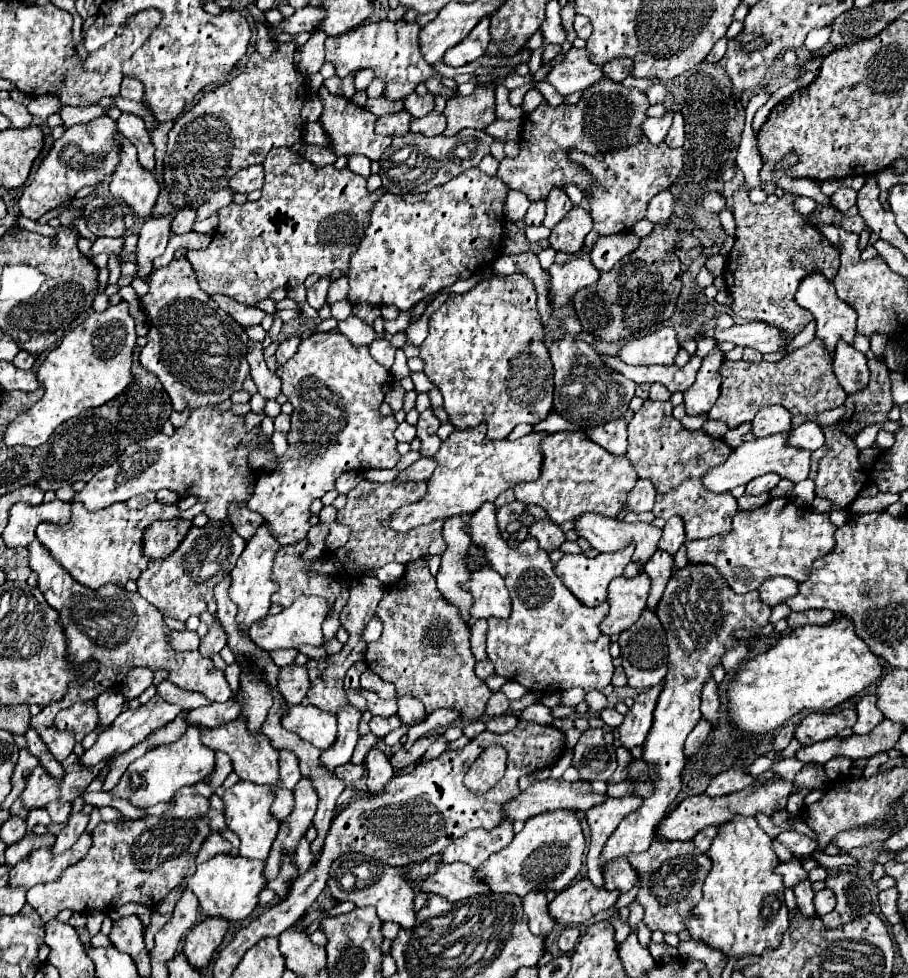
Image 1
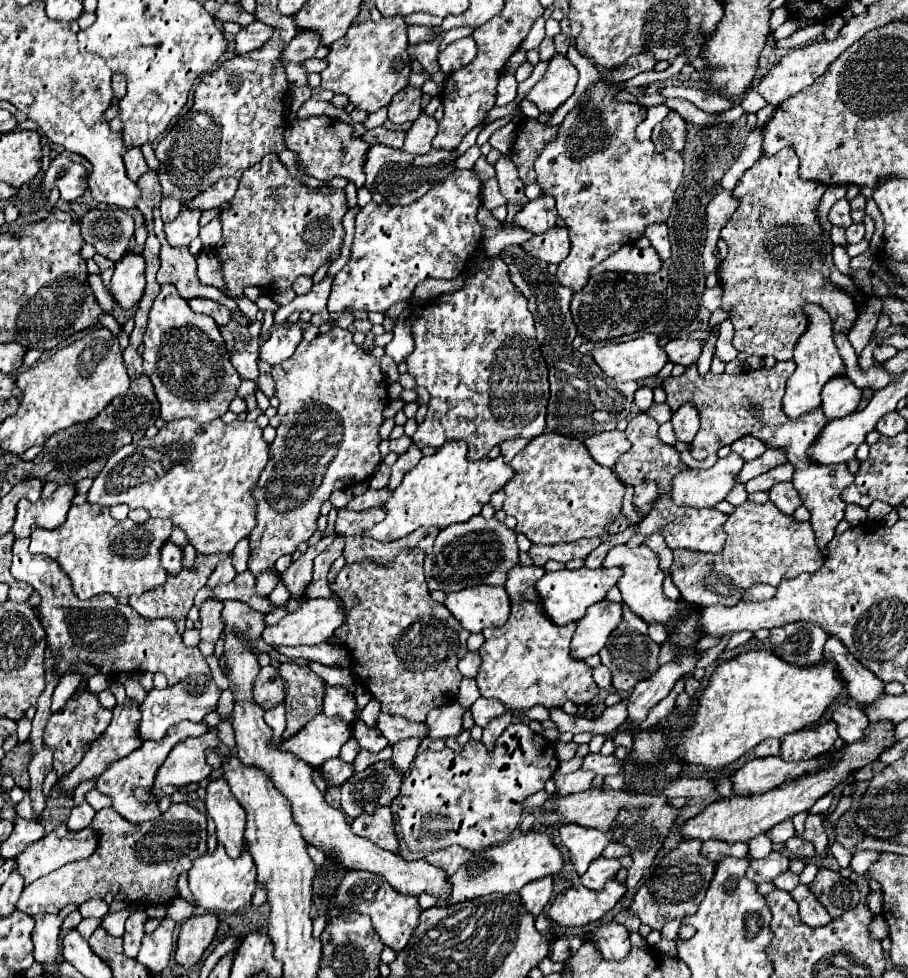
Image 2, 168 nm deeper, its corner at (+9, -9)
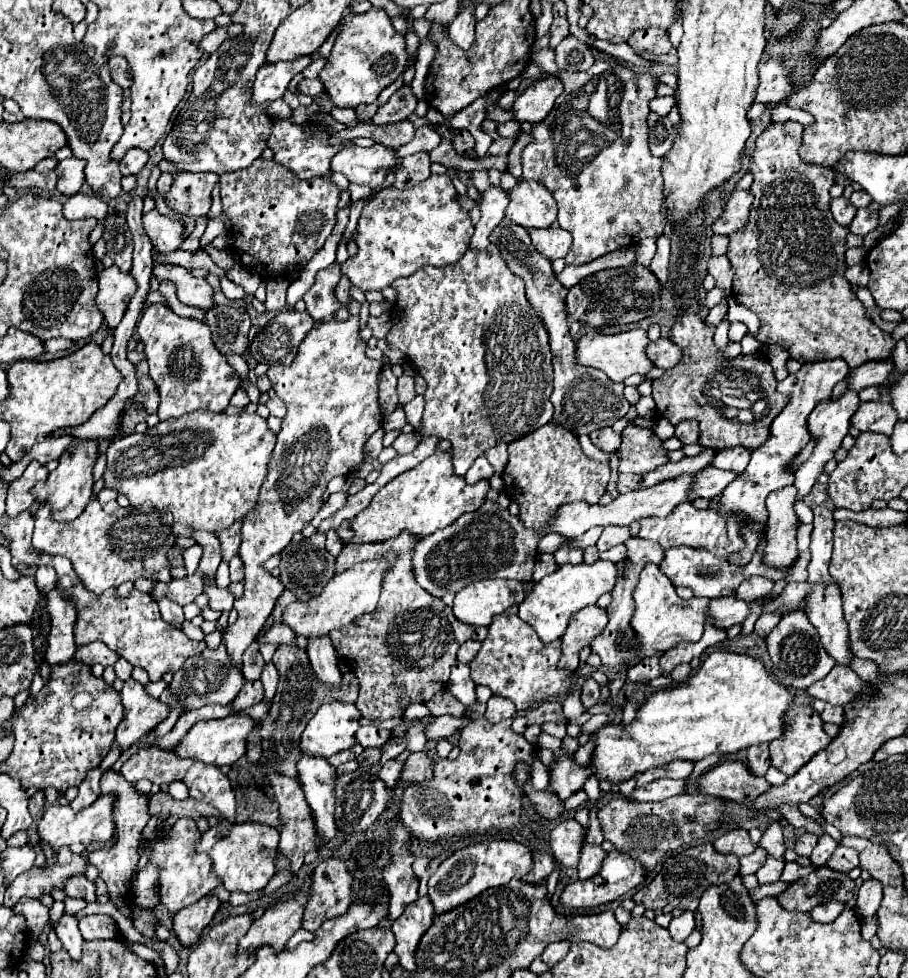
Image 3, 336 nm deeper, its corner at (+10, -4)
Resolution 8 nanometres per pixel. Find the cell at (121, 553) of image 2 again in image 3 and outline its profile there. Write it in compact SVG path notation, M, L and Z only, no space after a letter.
M90 498L88 506L84 512L74 520L74 522L54 522L50 520L50 506L40 506L38 512L34 514L34 536L32 536L32 546L36 552L46 552L46 554L58 554L64 556L72 562L78 578L82 580L84 588L102 594L108 588L116 588L122 582L136 582L138 578L150 578L150 580L160 580L160 582L170 582L170 566L166 560L166 552L174 544L174 532L172 532L172 518L170 514L158 514L158 510L152 512L142 512L140 508L122 508L116 502L110 502L102 506L96 498Z

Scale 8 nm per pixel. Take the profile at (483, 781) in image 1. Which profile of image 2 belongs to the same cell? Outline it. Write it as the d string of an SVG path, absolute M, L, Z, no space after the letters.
M505 711L503 715L499 715L499 717L495 717L495 719L491 719L487 723L487 727L483 729L483 739L481 739L487 749L491 749L493 743L495 743L495 739L505 731L505 727L511 725L511 719L513 719L511 711Z

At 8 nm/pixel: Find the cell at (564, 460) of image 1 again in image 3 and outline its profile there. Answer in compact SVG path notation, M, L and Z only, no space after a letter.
M546 424L532 434L510 442L508 454L510 460L502 472L506 494L520 506L520 520L530 530L540 532L548 528L554 514L558 514L564 504L576 500L598 504L610 480L610 466L590 460L582 452L578 438L556 424Z

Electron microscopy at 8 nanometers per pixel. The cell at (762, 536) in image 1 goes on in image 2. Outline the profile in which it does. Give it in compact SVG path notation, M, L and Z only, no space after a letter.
M745 501L725 521L727 545L721 553L699 553L691 549L675 549L675 561L669 569L681 597L691 605L735 605L743 593L755 583L779 587L785 579L795 579L801 573L815 573L823 565L823 555L815 543L811 523L799 523L783 515L767 501L763 505Z

